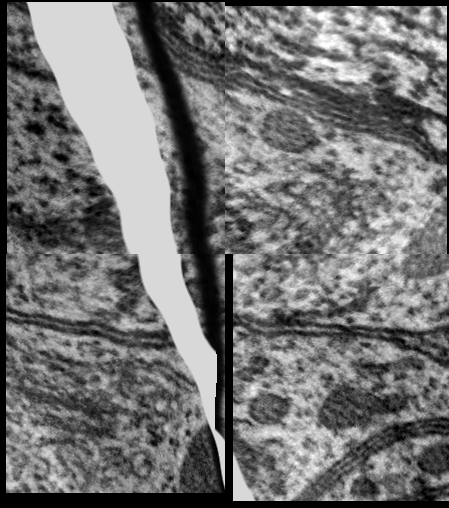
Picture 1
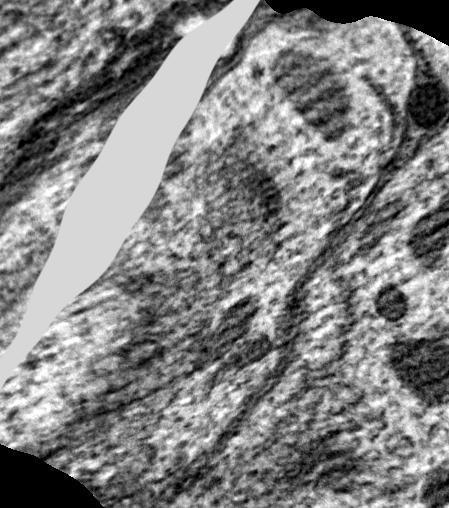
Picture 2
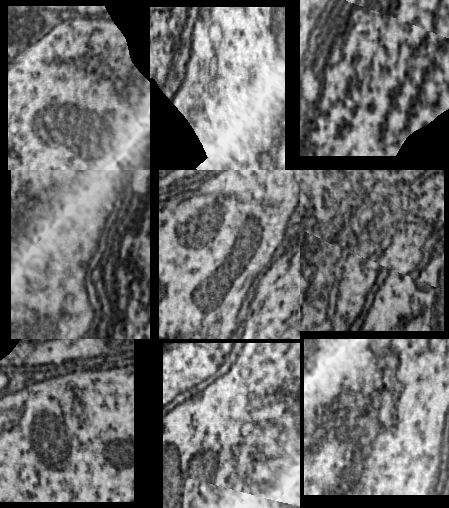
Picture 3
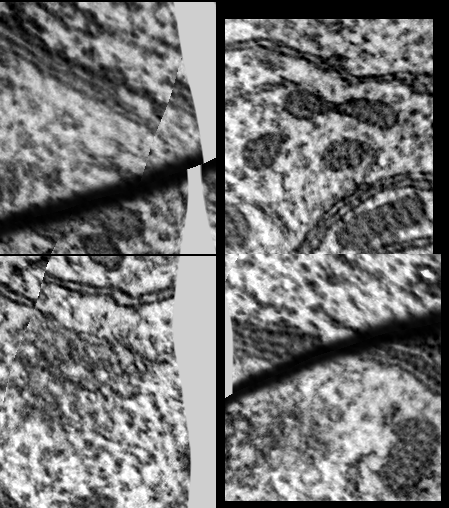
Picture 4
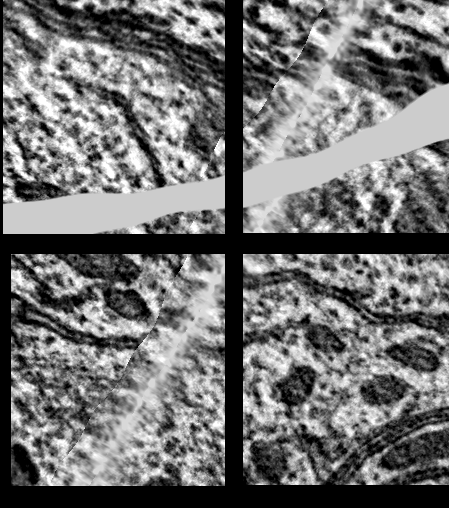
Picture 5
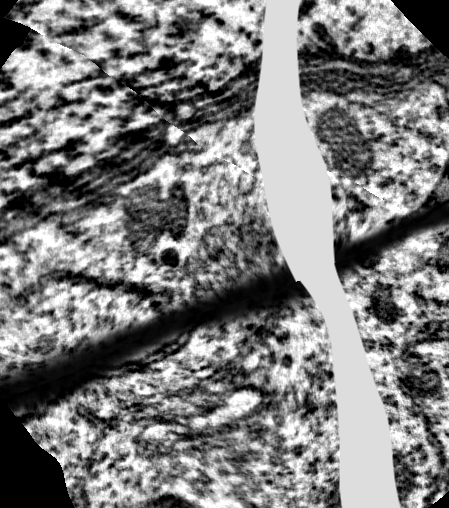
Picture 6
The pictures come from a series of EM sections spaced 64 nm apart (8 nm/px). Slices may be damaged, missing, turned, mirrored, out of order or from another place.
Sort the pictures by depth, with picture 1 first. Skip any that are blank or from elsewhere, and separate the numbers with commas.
1, 2, 3, 4, 5, 6

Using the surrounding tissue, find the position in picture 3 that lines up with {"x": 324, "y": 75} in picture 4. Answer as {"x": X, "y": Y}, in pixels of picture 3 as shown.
{"x": 241, "y": 302}

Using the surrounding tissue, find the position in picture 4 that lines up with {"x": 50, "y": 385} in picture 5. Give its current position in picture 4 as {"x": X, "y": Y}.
{"x": 7, "y": 357}

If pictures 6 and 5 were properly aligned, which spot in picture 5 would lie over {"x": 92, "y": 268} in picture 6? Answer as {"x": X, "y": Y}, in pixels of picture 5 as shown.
{"x": 148, "y": 122}

